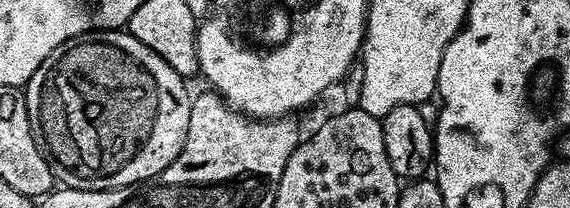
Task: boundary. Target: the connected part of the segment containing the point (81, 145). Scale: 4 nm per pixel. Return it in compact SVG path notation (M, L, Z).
M119 28L117 30L93 30L60 44L60 48L56 48L56 52L52 52L52 56L48 56L48 60L44 60L44 64L40 64L40 68L36 68L34 75L26 81L24 93L32 136L43 154L46 155L46 162L55 179L63 187L72 190L111 190L121 186L134 186L137 182L146 182L149 178L154 178L160 172L164 172L164 168L168 168L168 164L176 160L188 132L192 94L191 91L186 91L186 86L184 79L163 58L156 56L152 48L140 44L136 36Z

